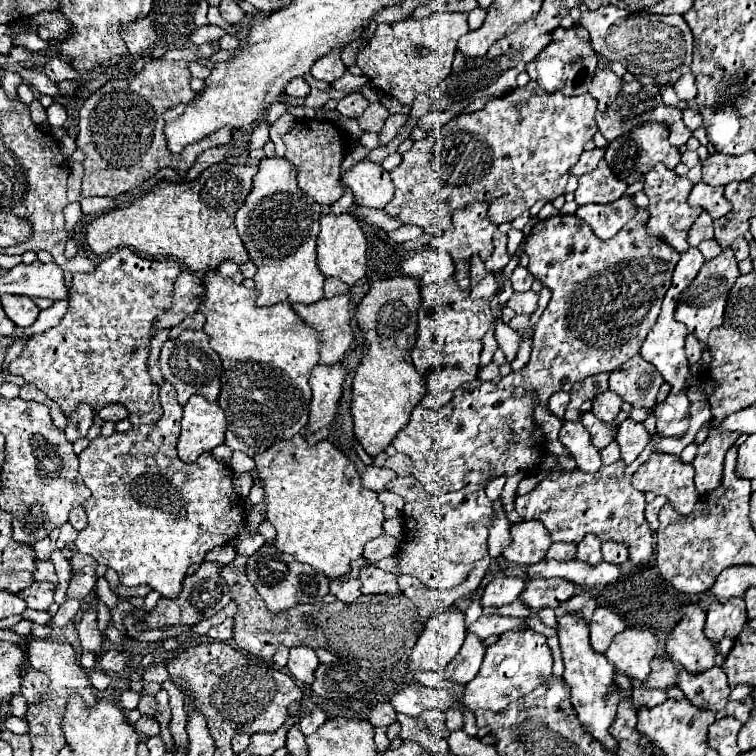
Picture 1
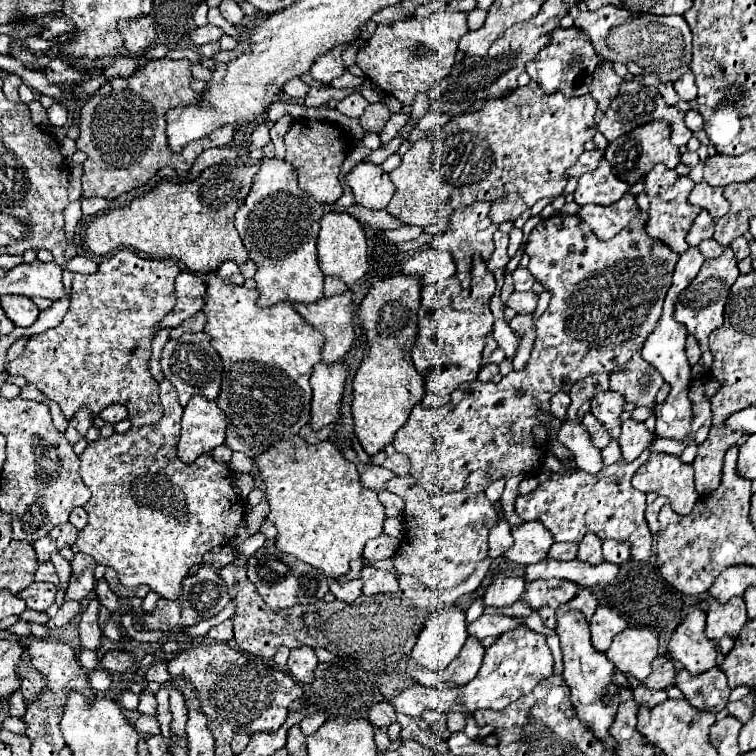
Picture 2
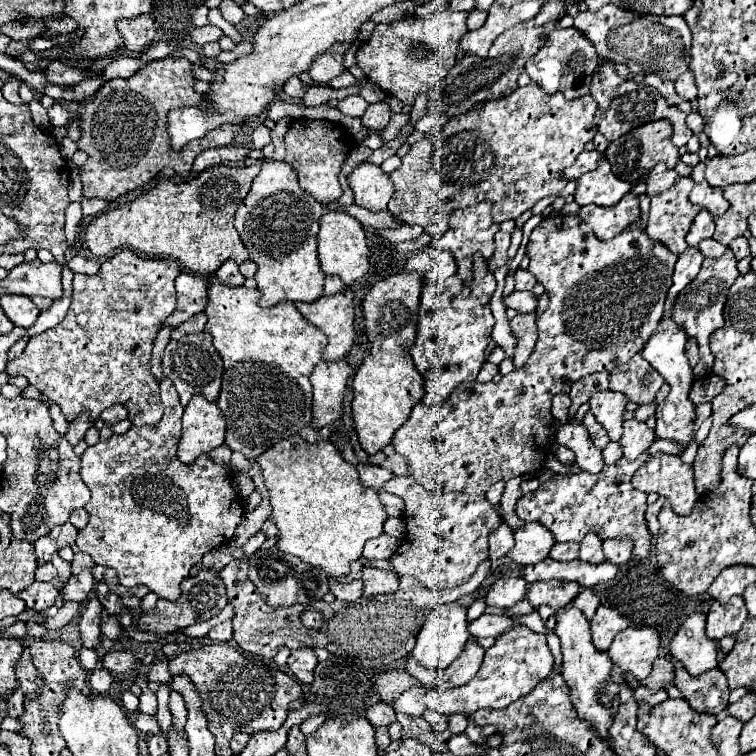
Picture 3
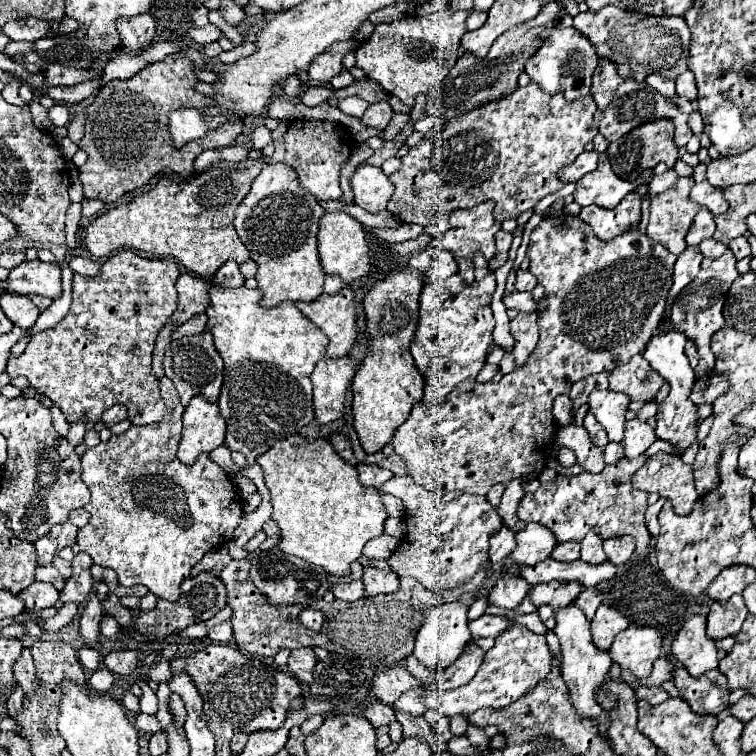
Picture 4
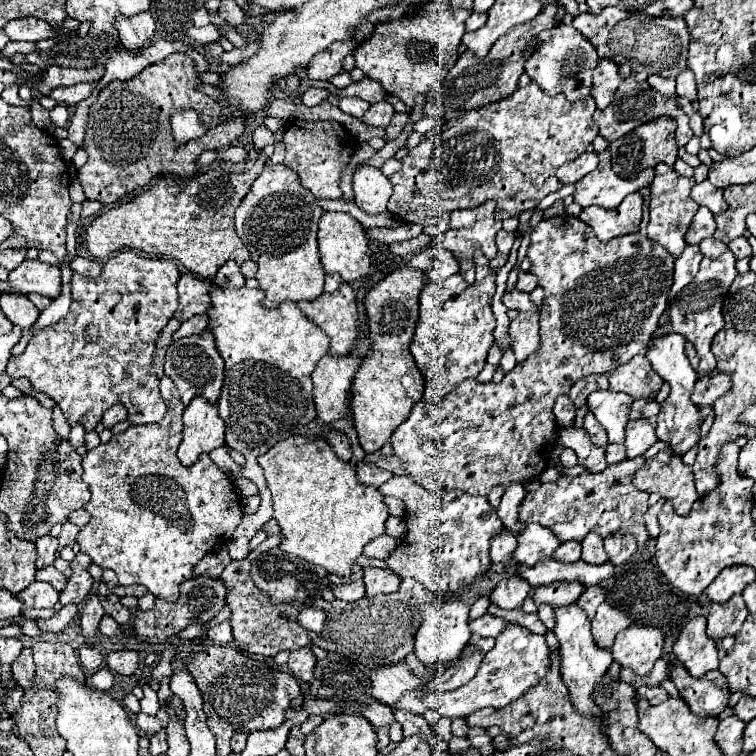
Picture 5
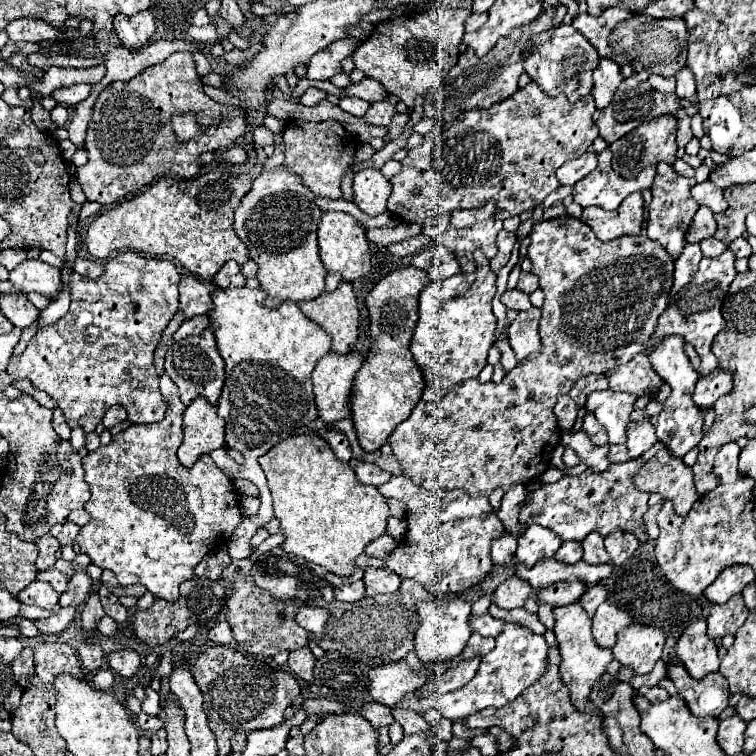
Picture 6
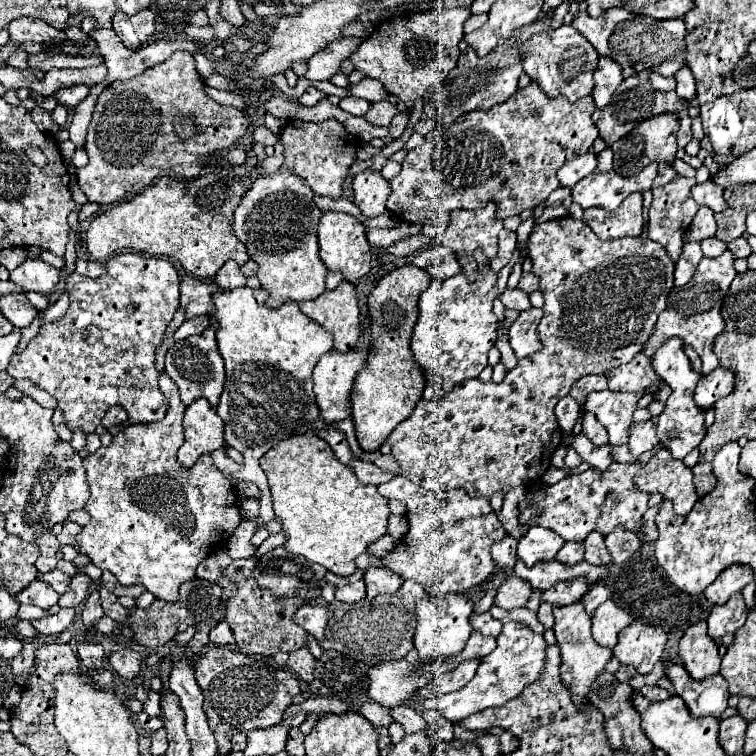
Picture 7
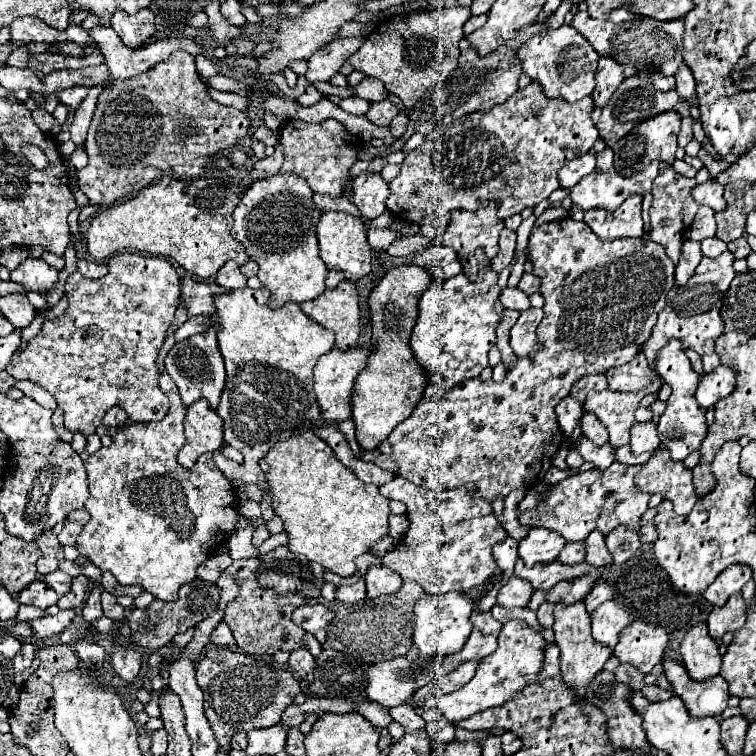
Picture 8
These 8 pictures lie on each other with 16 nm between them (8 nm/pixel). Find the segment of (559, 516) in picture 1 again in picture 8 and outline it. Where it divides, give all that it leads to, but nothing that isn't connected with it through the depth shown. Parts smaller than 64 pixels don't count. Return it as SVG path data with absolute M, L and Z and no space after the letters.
M614 462L606 470L594 468L582 474L568 476L562 482L550 486L546 496L540 498L536 508L522 512L520 524L542 526L542 528L554 530L562 538L572 540L572 542L586 540L586 536L592 530L598 530L606 536L620 524L638 532L642 526L642 514L648 510L648 500L650 500L650 494L640 492L634 484L634 476L638 474L638 470L640 466Z

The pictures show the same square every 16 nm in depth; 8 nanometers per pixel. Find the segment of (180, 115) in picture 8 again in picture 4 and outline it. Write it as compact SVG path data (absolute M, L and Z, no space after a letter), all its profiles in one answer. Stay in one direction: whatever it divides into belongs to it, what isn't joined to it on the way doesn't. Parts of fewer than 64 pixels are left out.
M168 56L160 62L148 64L130 80L110 80L100 88L94 102L86 108L84 138L78 144L78 148L88 154L86 164L80 168L80 182L86 198L114 202L122 194L148 184L148 180L164 168L188 178L200 152L208 148L224 148L234 142L244 124L222 124L202 140L192 140L180 150L172 148L168 136L168 112L194 106L208 114L216 114L212 100L194 90L196 82L194 64L188 58Z

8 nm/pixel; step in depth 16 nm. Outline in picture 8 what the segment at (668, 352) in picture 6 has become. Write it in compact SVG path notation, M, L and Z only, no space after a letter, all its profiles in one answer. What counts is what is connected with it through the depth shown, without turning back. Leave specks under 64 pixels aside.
M670 340L666 346L662 346L656 352L656 372L658 376L670 384L672 394L666 402L666 410L658 420L658 438L662 442L664 448L670 450L674 460L684 460L692 450L698 450L704 436L706 436L706 410L700 408L694 400L694 392L696 392L696 384L700 380L700 374L692 370L688 356L684 354L680 340Z

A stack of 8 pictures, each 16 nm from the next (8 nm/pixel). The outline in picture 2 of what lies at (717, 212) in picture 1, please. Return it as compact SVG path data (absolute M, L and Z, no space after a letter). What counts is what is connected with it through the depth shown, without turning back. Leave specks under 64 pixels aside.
M700 182L692 188L688 202L708 210L712 218L720 218L720 216L724 216L724 212L730 210L730 202L724 198L722 188L708 186L706 182Z

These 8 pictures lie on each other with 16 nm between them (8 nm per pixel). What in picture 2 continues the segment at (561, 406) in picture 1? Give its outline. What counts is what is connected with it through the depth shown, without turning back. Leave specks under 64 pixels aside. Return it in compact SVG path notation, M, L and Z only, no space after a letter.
M558 392L550 398L550 412L552 416L556 416L558 420L564 422L564 416L566 416L566 408L570 404L570 396L566 392Z

